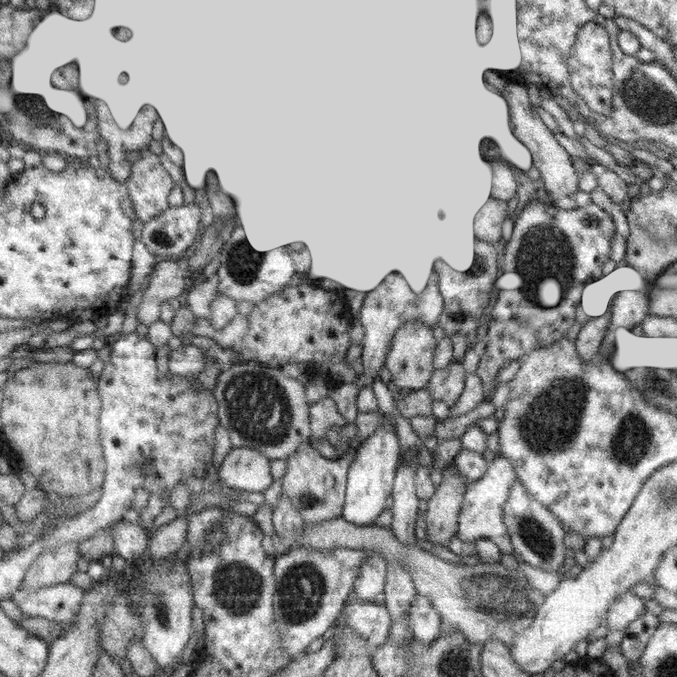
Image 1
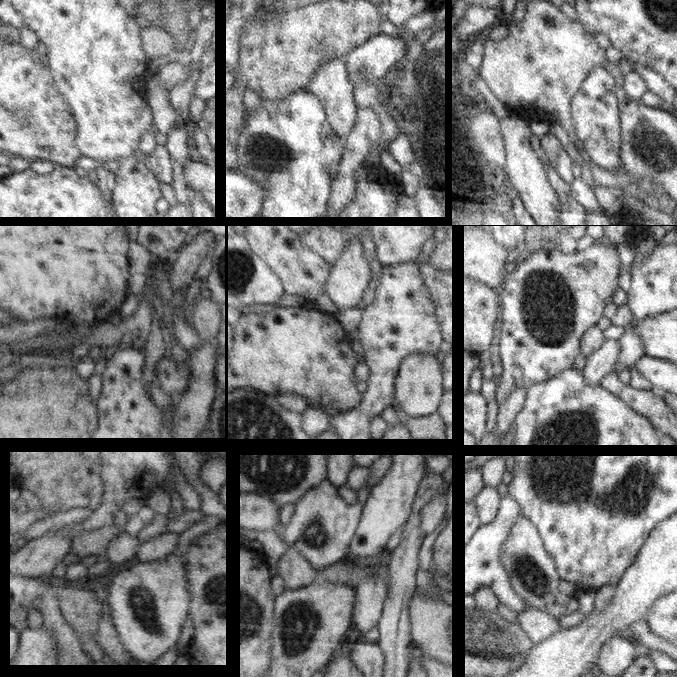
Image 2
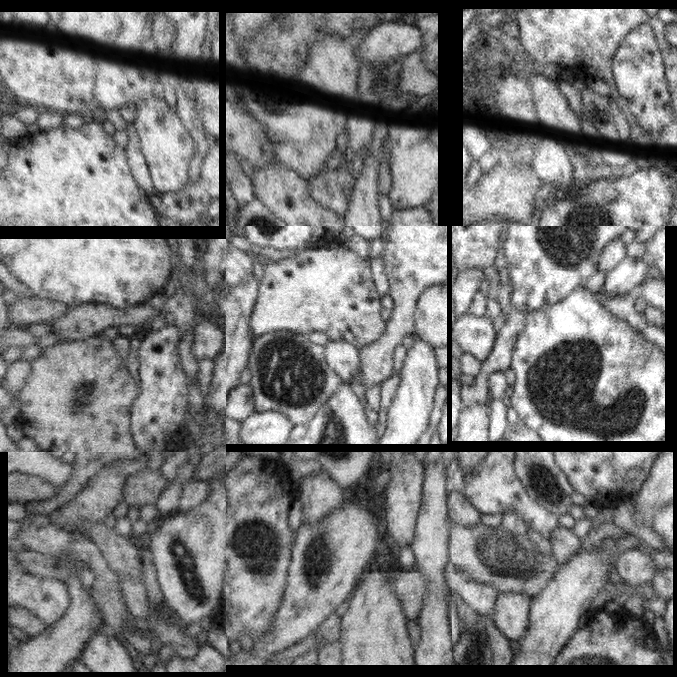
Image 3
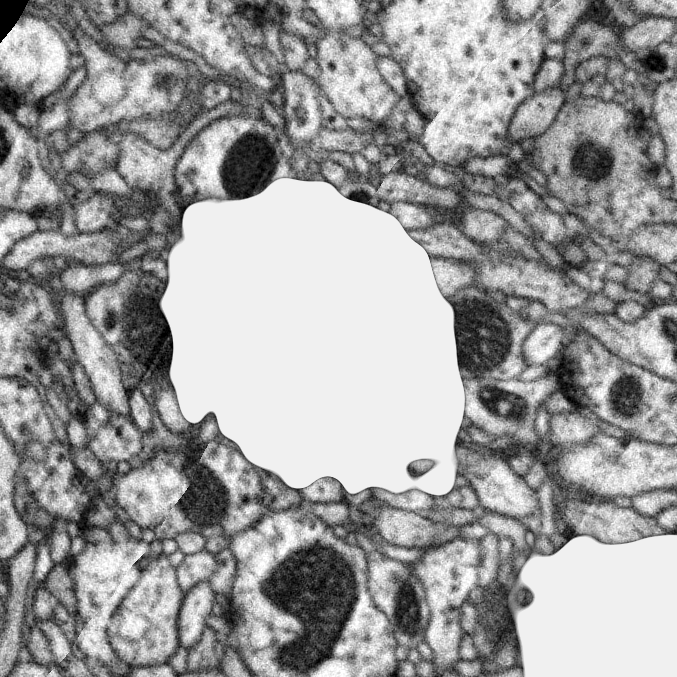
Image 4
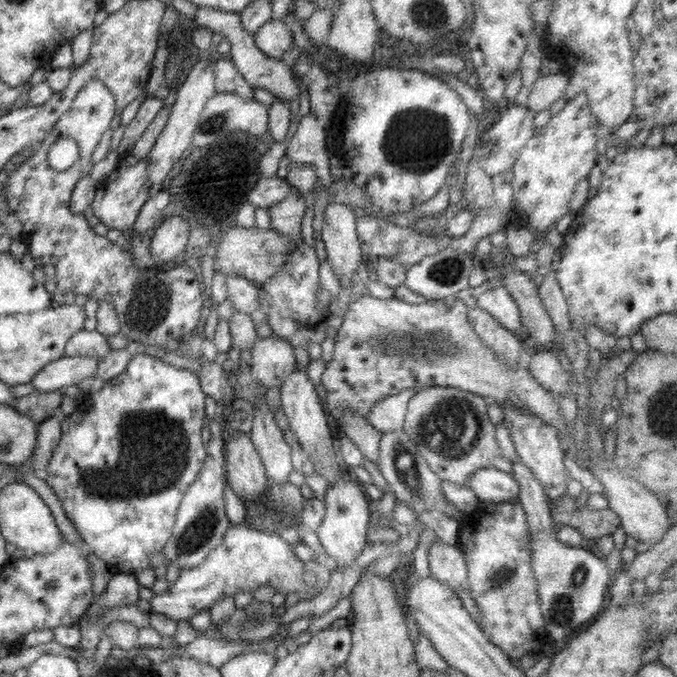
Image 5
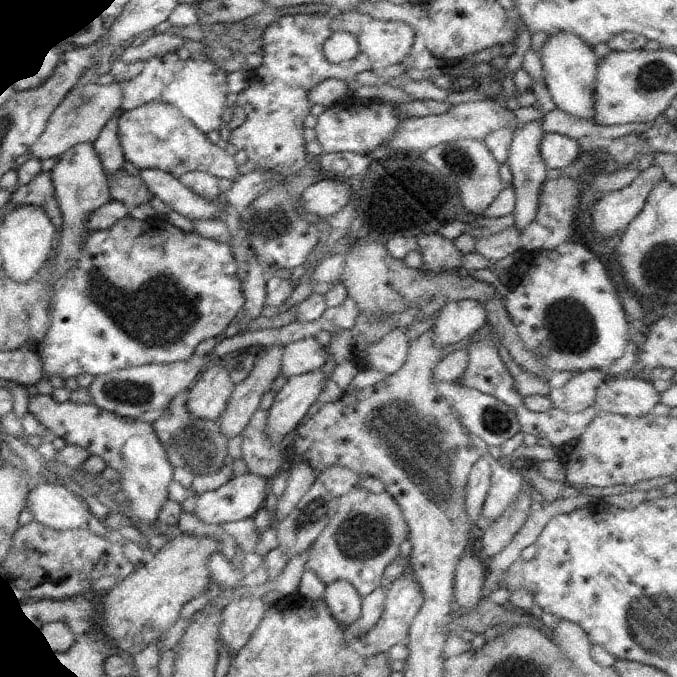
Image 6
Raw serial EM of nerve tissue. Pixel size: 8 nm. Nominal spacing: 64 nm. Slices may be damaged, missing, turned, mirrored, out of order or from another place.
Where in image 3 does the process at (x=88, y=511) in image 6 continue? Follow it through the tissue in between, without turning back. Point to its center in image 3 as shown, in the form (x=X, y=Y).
(x=512, y=616)

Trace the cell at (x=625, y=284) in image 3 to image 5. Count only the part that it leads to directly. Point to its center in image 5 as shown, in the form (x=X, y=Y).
(x=86, y=343)

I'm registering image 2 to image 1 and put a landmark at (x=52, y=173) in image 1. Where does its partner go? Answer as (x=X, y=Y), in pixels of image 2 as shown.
(x=44, y=179)

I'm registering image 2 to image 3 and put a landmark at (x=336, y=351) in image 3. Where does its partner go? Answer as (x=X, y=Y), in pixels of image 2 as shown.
(x=306, y=420)

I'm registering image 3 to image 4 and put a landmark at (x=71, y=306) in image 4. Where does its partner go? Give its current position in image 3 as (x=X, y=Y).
(x=521, y=64)

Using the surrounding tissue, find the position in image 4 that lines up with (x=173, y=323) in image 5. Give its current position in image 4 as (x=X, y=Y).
(x=235, y=488)

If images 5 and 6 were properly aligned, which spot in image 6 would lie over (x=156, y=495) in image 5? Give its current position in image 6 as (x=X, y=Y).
(x=123, y=338)

